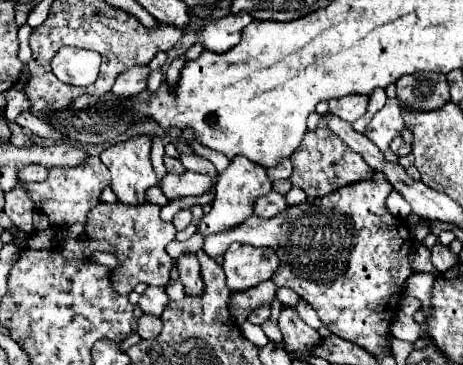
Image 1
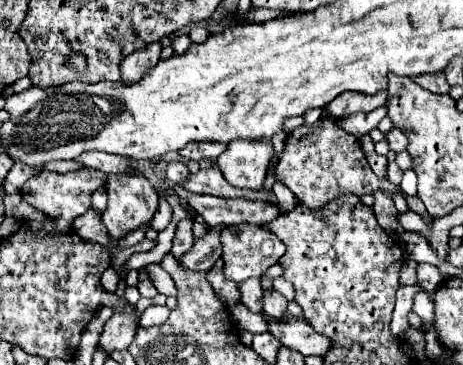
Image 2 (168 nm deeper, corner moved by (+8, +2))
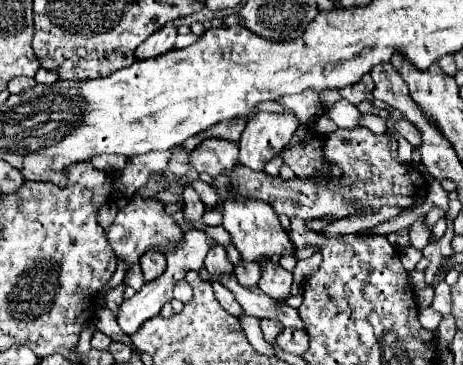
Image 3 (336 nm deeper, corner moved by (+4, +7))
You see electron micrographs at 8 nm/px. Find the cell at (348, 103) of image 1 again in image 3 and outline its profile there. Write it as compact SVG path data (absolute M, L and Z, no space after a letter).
M364 76L358 84L352 84L348 88L342 88L340 90L340 96L346 98L348 102L352 102L352 104L360 104L360 102L366 100L366 96L372 92L372 88L374 88L372 78L370 76Z

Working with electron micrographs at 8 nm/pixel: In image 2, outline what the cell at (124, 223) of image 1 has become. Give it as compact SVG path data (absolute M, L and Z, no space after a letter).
M148 265L144 269L148 271L148 275L150 275L154 287L158 289L158 293L162 293L166 297L176 297L176 285L174 285L172 277L164 269L160 269L160 265Z

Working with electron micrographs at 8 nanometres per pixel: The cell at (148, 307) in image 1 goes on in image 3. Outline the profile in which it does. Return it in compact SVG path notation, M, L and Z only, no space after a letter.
M146 252L140 258L140 268L142 268L142 274L144 274L144 282L156 280L166 268L164 254L160 254L160 252Z

